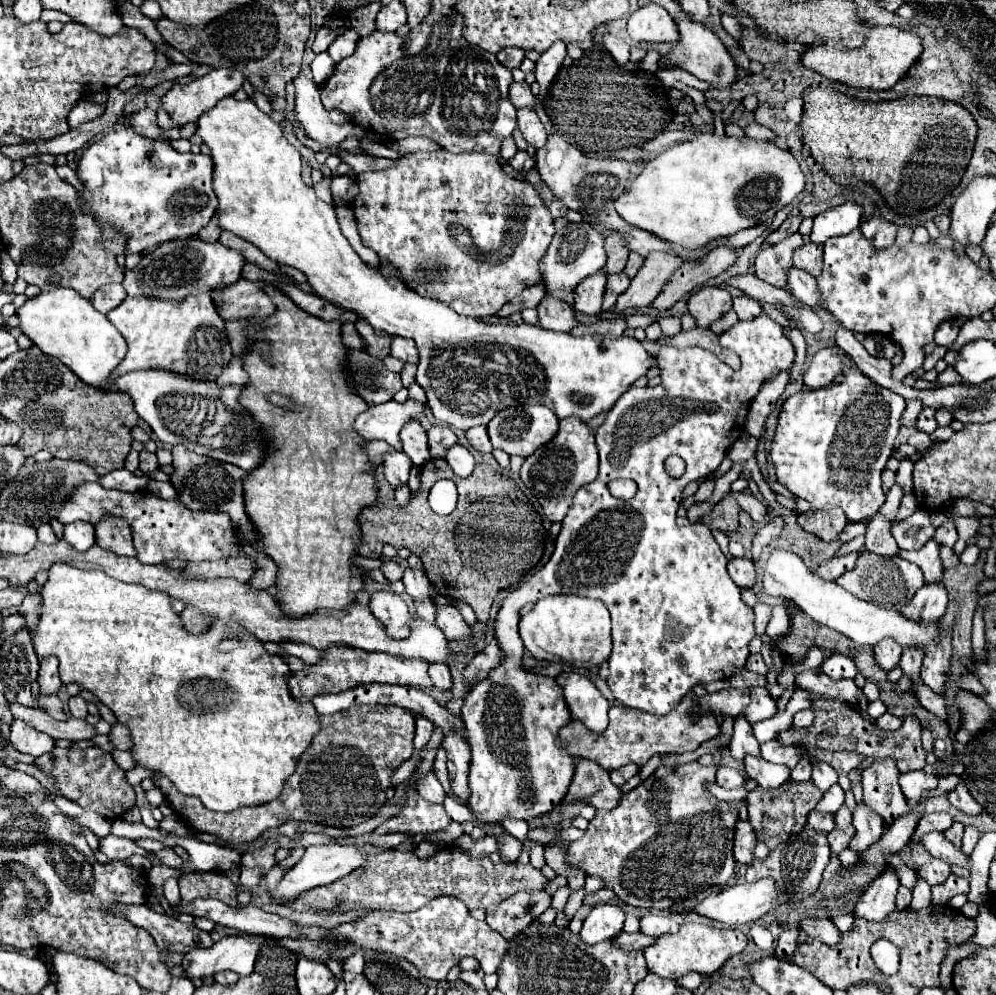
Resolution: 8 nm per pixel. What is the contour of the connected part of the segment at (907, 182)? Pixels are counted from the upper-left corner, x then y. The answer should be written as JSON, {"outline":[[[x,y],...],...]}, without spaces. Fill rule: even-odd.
{"outline":[[[810,87],[804,91],[802,99],[802,141],[810,149],[816,163],[820,163],[822,169],[834,179],[834,183],[842,187],[854,185],[856,181],[866,181],[878,189],[886,205],[896,215],[914,217],[924,209],[940,205],[942,199],[950,195],[962,181],[964,169],[972,157],[978,127],[972,115],[960,105],[936,97],[904,97],[902,101],[864,103],[822,87]]]}

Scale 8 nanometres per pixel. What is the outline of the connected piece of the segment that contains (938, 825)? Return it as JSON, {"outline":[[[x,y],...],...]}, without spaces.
{"outline":[[[930,813],[930,815],[924,815],[918,825],[916,825],[916,831],[914,835],[910,837],[910,851],[912,849],[918,849],[922,847],[922,837],[930,831],[938,831],[938,833],[944,833],[946,829],[952,827],[952,817],[948,813]]]}

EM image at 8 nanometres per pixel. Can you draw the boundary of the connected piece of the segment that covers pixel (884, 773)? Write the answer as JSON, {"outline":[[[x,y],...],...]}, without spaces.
{"outline":[[[886,759],[880,763],[872,763],[862,773],[864,787],[864,803],[870,811],[882,817],[886,825],[892,825],[894,819],[906,815],[910,811],[906,799],[902,797],[898,785],[898,769],[894,759]]]}

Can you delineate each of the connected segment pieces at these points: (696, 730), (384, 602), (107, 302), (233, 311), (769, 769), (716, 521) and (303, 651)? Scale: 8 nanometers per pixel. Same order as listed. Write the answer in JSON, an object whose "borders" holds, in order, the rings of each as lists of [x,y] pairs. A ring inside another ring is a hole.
{"borders":[[[[686,695],[668,715],[652,715],[644,711],[636,711],[624,705],[610,707],[610,725],[602,735],[590,733],[580,721],[570,721],[560,729],[558,741],[568,747],[572,757],[584,757],[598,763],[606,771],[620,769],[628,763],[644,765],[652,755],[664,753],[686,753],[698,749],[704,741],[716,737],[720,733],[718,719],[714,715],[692,715],[692,697]]],[[[386,591],[372,593],[370,611],[386,627],[392,639],[406,639],[410,635],[410,611],[400,595],[388,595]]],[[[104,285],[102,289],[98,289],[98,293],[94,293],[92,305],[96,307],[96,311],[106,315],[114,307],[118,307],[124,299],[126,299],[126,291],[122,285]]],[[[238,279],[236,283],[214,291],[212,301],[224,321],[270,317],[274,313],[274,303],[270,301],[270,297],[260,289],[258,283],[248,279]]],[[[746,757],[746,775],[754,779],[762,789],[778,789],[788,781],[790,769],[786,765],[768,763],[762,757]]],[[[724,497],[722,501],[718,501],[712,511],[704,517],[700,517],[700,523],[708,525],[712,531],[718,529],[722,533],[736,533],[738,531],[738,513],[740,507],[734,499]]],[[[280,641],[278,643],[286,655],[294,655],[298,659],[302,659],[304,663],[318,663],[322,659],[322,651],[314,649],[312,645],[302,645],[302,643],[294,643],[294,641]]]]}

